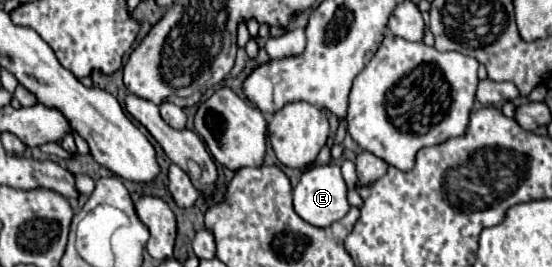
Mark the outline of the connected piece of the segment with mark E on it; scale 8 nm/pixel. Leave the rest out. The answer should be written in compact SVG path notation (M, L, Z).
M328 163L328 165L316 165L312 169L308 169L298 185L294 187L294 211L304 219L308 221L310 225L316 225L316 227L328 227L332 225L334 221L342 219L348 209L350 209L350 203L346 199L346 193L348 193L348 187L344 183L344 177L340 173L340 165L338 163Z

